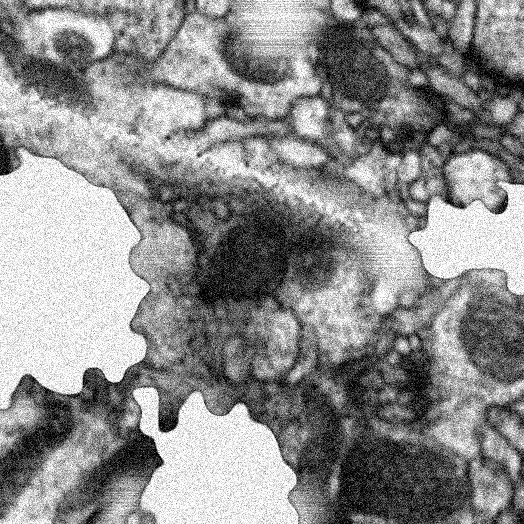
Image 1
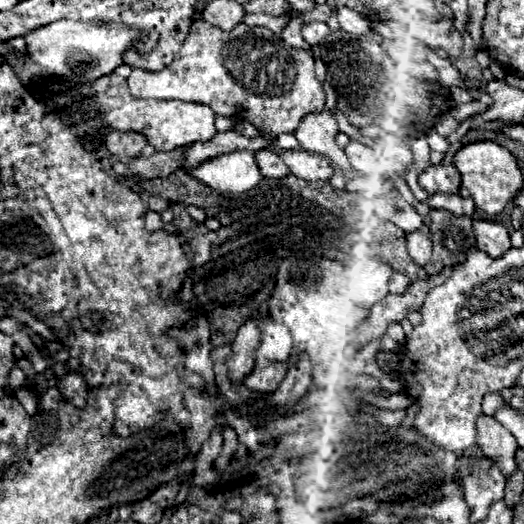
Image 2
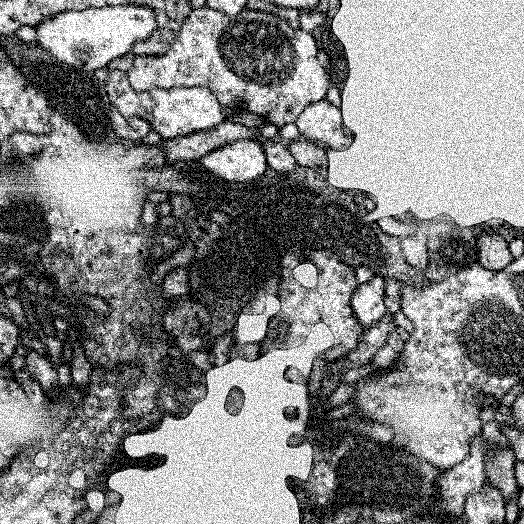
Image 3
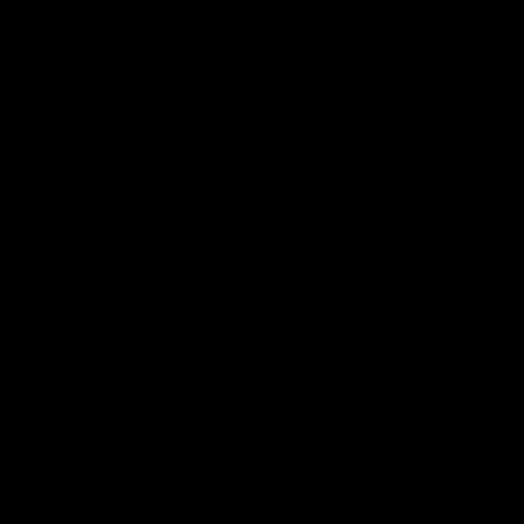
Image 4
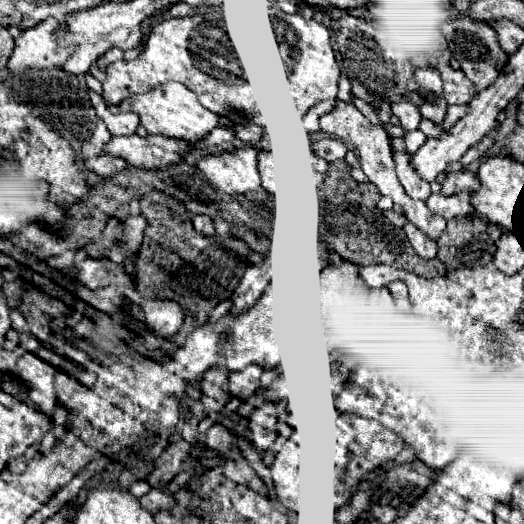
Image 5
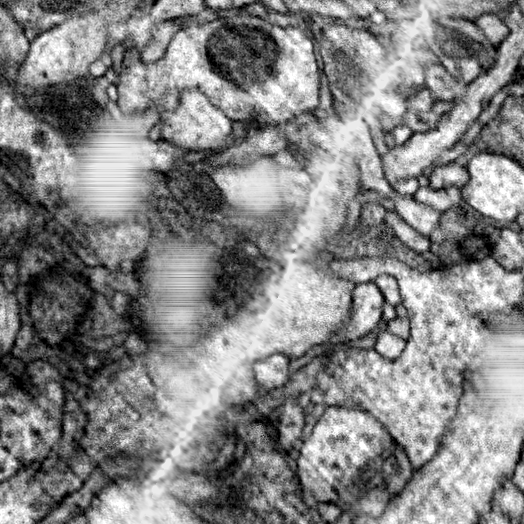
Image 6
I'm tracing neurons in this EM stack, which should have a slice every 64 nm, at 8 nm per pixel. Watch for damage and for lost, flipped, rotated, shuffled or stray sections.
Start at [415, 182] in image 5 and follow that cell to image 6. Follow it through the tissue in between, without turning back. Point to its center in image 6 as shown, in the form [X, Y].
[407, 187]

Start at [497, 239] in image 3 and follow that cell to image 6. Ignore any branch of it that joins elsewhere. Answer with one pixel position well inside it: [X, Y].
[512, 254]

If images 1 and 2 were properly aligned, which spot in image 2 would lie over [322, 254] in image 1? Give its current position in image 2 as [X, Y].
[313, 263]

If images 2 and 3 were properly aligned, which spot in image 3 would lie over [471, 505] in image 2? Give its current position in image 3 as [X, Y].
[469, 516]

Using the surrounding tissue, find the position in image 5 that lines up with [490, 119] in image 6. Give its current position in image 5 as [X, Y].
[506, 124]

